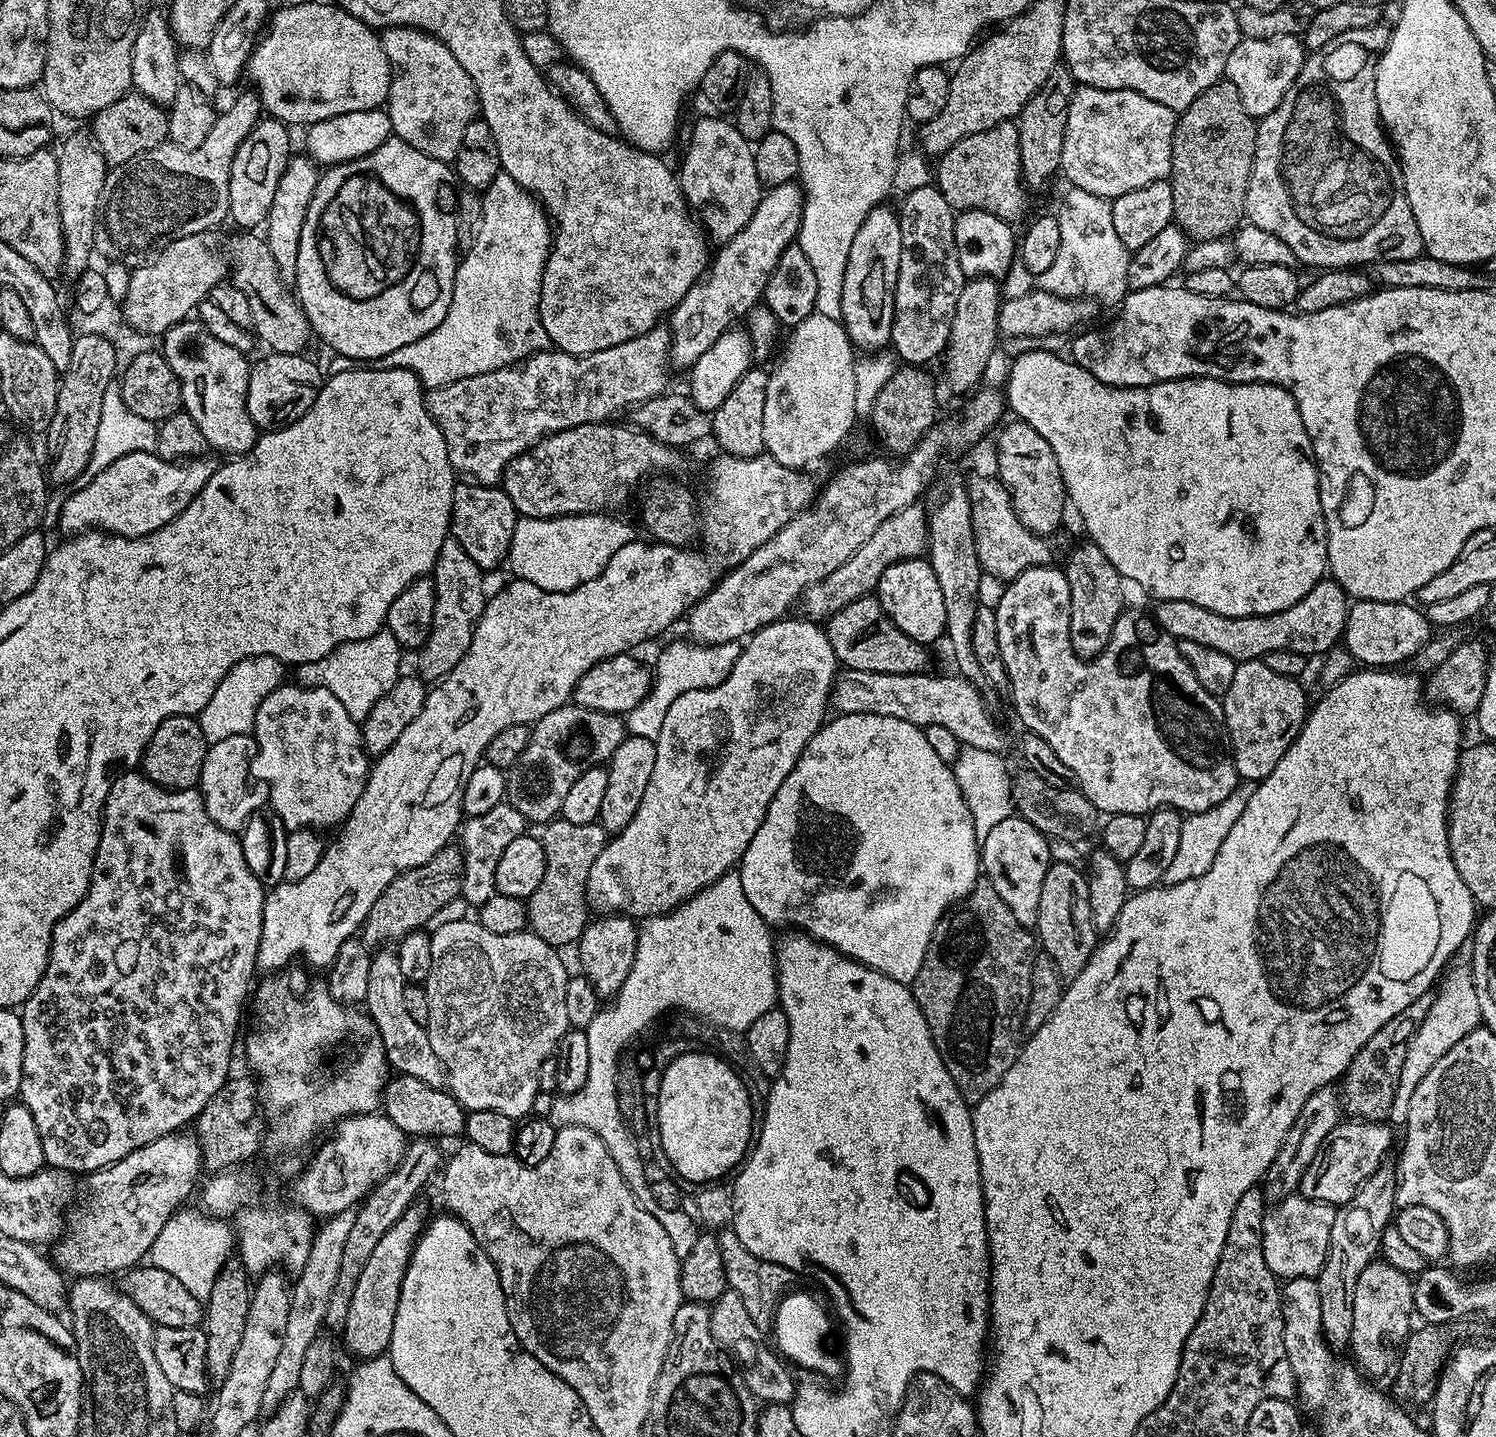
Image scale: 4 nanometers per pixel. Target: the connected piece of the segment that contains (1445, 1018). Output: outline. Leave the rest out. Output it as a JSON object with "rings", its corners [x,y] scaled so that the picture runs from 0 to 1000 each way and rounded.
{"rings":[[[971,669],[967,672],[957,693],[956,703],[953,706],[951,714],[948,714],[948,717],[940,731],[940,739],[937,739],[937,750],[934,750],[932,770],[929,770],[929,779],[931,783],[938,783],[941,779],[943,772],[943,761],[945,761],[945,756],[948,756],[948,753],[951,753],[951,750],[953,750],[953,745],[956,745],[956,742],[959,742],[959,739],[961,739],[961,736],[964,736],[965,730],[969,729],[971,725],[980,722],[981,718],[984,718],[988,715],[988,702],[984,674],[981,670],[973,670]]]}

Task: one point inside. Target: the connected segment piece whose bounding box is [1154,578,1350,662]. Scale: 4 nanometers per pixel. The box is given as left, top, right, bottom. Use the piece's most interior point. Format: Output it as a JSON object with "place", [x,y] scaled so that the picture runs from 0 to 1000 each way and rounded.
{"place":[878,435]}

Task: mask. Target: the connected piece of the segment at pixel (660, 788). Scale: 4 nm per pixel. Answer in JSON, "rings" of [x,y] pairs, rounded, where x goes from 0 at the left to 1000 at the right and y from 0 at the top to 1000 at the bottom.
{"rings":[[[539,430],[529,431],[519,431],[499,443],[499,447],[495,452],[493,461],[491,461],[491,466],[488,466],[488,469],[482,476],[477,476],[472,480],[461,480],[456,483],[456,486],[451,486],[451,489],[448,489],[448,494],[445,494],[445,500],[443,500],[443,511],[440,511],[439,514],[437,537],[434,539],[434,544],[432,544],[432,553],[429,553],[429,558],[426,560],[424,569],[421,569],[421,575],[411,580],[404,587],[402,594],[397,597],[397,603],[394,603],[392,622],[393,631],[396,635],[414,636],[423,639],[443,637],[445,635],[449,635],[460,624],[473,618],[480,611],[483,611],[494,602],[499,594],[499,589],[501,589],[501,583],[507,580],[507,575],[509,575],[509,569],[512,569],[512,564],[515,564],[517,553],[520,553],[520,547],[525,544],[525,539],[531,536],[541,514],[544,514],[544,511],[547,511],[547,508],[552,503],[552,499],[554,498],[553,495],[555,495],[556,475],[560,470],[560,460],[553,446],[553,439],[546,432]]]}

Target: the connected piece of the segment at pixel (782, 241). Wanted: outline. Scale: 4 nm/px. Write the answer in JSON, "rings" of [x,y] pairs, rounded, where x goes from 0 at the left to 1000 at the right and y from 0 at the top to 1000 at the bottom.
{"rings":[[[530,127],[515,131],[509,136],[507,143],[504,146],[504,152],[501,152],[501,154],[499,154],[499,157],[491,166],[485,168],[482,172],[484,173],[479,178],[478,176],[475,179],[468,196],[460,203],[459,207],[456,207],[456,210],[453,210],[453,213],[449,215],[448,218],[448,223],[449,223],[449,225],[448,225],[449,232],[448,251],[451,255],[453,253],[453,255],[457,256],[457,257],[462,257],[463,253],[467,252],[467,249],[469,249],[469,246],[472,246],[472,244],[475,244],[477,238],[480,238],[483,231],[486,231],[493,224],[497,223],[500,218],[509,211],[512,202],[512,196],[517,185],[520,185],[520,180],[523,180],[523,177],[529,170],[533,169],[537,145],[537,135],[534,127]]]}

